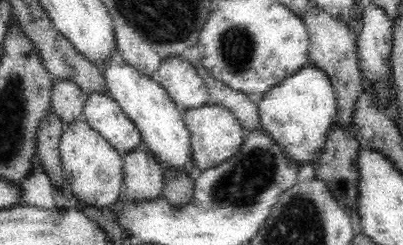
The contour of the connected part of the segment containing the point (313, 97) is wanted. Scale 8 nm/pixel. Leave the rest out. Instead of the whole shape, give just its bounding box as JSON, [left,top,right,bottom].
[259,62,337,168]

